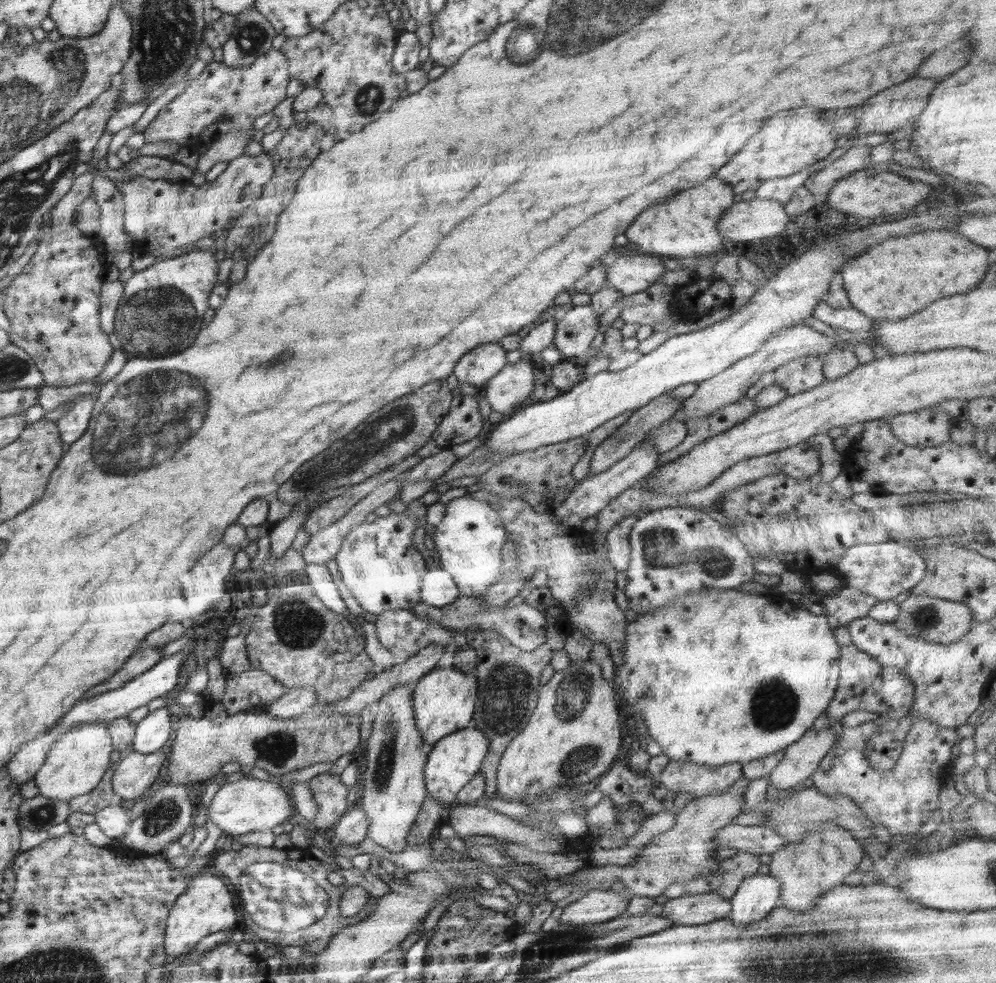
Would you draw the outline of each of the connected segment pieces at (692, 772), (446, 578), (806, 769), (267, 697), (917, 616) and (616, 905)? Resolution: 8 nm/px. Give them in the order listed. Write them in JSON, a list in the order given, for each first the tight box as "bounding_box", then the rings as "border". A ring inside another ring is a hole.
[{"bounding_box":[658,759,742,797],"border":[[[671,759],[658,775],[660,782],[676,792],[690,792],[695,797],[724,792],[742,778],[742,763],[710,767]]]},{"bounding_box":[421,560,459,607],"border":[[[431,560],[426,561],[426,566],[427,573],[421,582],[421,602],[435,607],[454,602],[459,597],[459,590],[452,575]]]},{"bounding_box":[768,727,838,788],"border":[[[811,727],[794,744],[785,748],[782,760],[772,769],[768,779],[776,788],[793,788],[799,783],[808,784],[812,773],[819,767],[820,761],[827,756],[832,745],[838,738],[837,734],[831,729],[816,731]]]},{"bounding_box":[207,668,289,717],"border":[[[256,668],[226,678],[226,680],[224,694],[221,698],[207,700],[207,707],[214,703],[222,703],[228,717],[242,711],[247,712],[252,707],[249,703],[252,692],[260,696],[261,705],[268,705],[284,696],[289,689],[273,676]]]},{"bounding_box":[893,595,972,644],"border":[[[910,595],[899,605],[899,613],[893,624],[908,636],[921,638],[932,644],[950,644],[956,642],[972,628],[971,608],[958,601],[944,600],[934,596]]]},{"bounding_box":[559,890,632,925],"border":[[[591,890],[577,901],[563,908],[559,922],[583,925],[606,922],[624,914],[632,894],[629,890]]]}]

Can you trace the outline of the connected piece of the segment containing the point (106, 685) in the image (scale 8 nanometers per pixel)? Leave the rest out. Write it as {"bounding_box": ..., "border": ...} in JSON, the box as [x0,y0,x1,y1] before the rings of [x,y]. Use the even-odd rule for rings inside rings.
{"bounding_box":[86,647,163,698],"border":[[[150,647],[138,649],[115,675],[112,675],[104,683],[92,687],[92,690],[87,692],[86,698],[103,695],[105,692],[123,687],[124,684],[130,683],[132,679],[138,678],[143,672],[150,670],[152,666],[163,659],[163,649],[153,649]]]}

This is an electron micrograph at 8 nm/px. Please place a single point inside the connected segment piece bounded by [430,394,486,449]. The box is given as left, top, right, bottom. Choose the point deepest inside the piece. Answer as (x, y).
(463, 422)

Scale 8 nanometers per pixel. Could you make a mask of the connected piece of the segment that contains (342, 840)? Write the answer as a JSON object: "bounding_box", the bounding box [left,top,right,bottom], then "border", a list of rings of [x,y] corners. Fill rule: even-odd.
{"bounding_box":[332,804,368,846],"border":[[[360,804],[343,814],[335,824],[335,838],[332,843],[336,845],[358,846],[366,839],[368,833],[368,818]]]}

